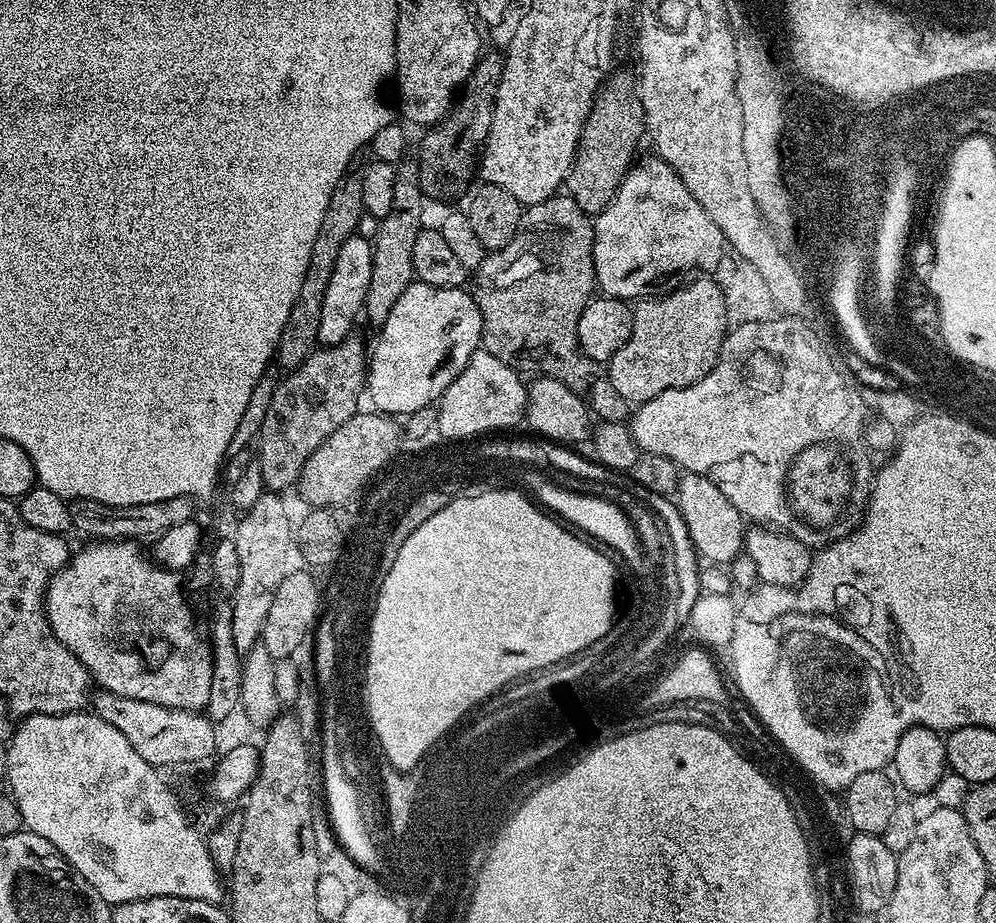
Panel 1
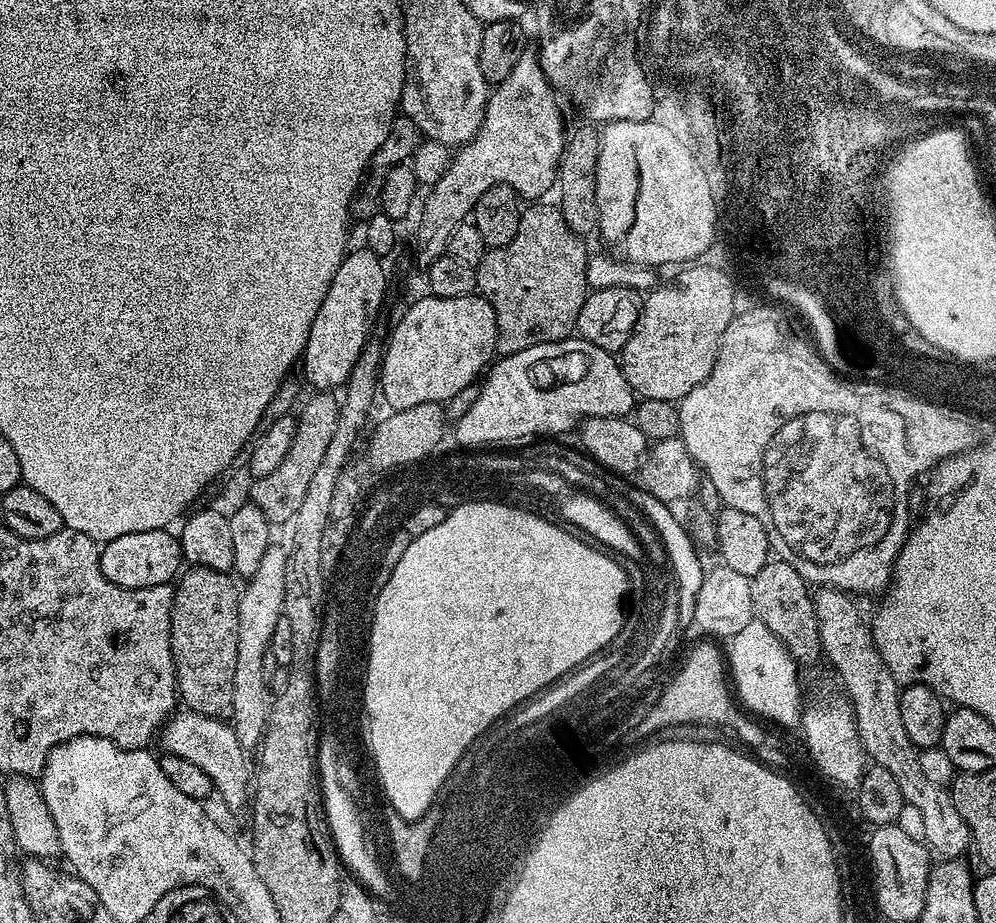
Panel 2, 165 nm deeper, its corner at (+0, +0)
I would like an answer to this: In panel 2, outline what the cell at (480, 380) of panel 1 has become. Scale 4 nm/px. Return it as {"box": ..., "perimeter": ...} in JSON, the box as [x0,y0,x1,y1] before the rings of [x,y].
{"box":[455,338,638,444],"perimeter":[[[569,338],[566,340],[555,340],[546,342],[538,346],[530,346],[526,350],[518,350],[509,356],[500,356],[487,369],[486,375],[480,384],[481,393],[475,399],[474,406],[460,420],[455,421],[456,440],[460,444],[504,444],[507,440],[520,440],[523,436],[542,436],[541,438],[556,438],[559,432],[568,432],[577,427],[581,422],[590,416],[622,416],[627,417],[635,409],[638,397],[633,392],[630,382],[626,382],[626,374],[620,369],[619,359],[613,353],[602,350],[602,346],[594,346],[590,342],[579,338]]]}

